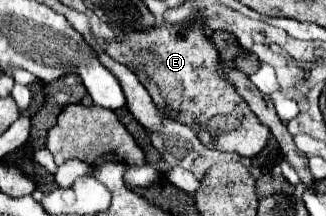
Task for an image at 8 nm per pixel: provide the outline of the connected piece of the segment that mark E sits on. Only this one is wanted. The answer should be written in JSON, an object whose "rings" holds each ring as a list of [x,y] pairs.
{"rings":[[[197,19],[193,23],[193,27],[189,29],[185,25],[185,29],[189,31],[183,39],[179,39],[179,31],[183,27],[179,25],[159,25],[153,27],[149,31],[137,31],[137,33],[129,33],[123,41],[111,41],[107,43],[105,51],[119,63],[123,63],[125,67],[129,67],[137,79],[141,81],[141,85],[149,91],[155,107],[167,117],[173,119],[177,123],[189,125],[197,137],[201,137],[203,145],[209,145],[209,149],[221,149],[221,151],[231,151],[237,153],[241,157],[255,157],[257,153],[263,151],[263,147],[267,145],[267,137],[269,137],[269,129],[255,117],[255,113],[249,109],[249,105],[235,93],[233,85],[227,83],[221,73],[219,73],[219,55],[217,49],[213,47],[213,43],[203,35],[203,25],[201,19]]]}

